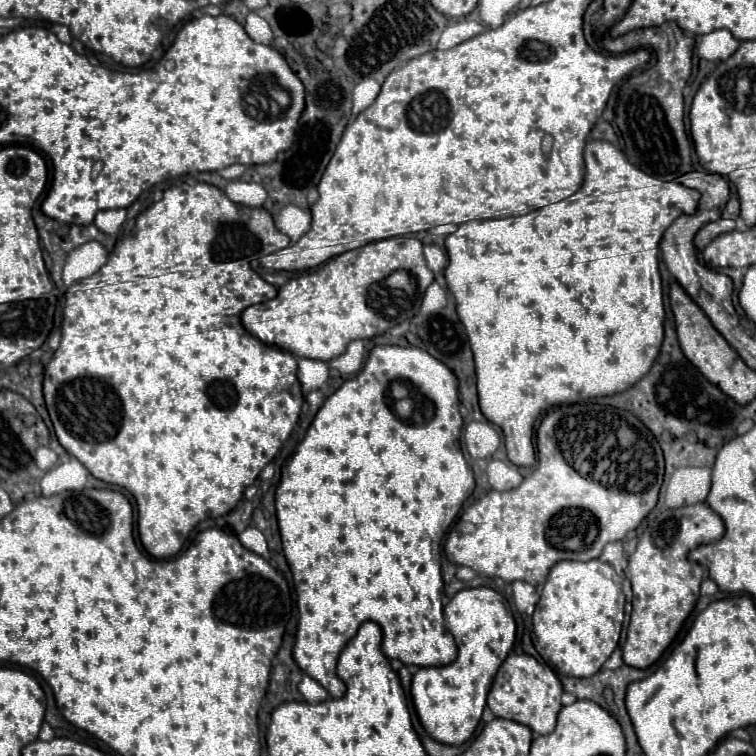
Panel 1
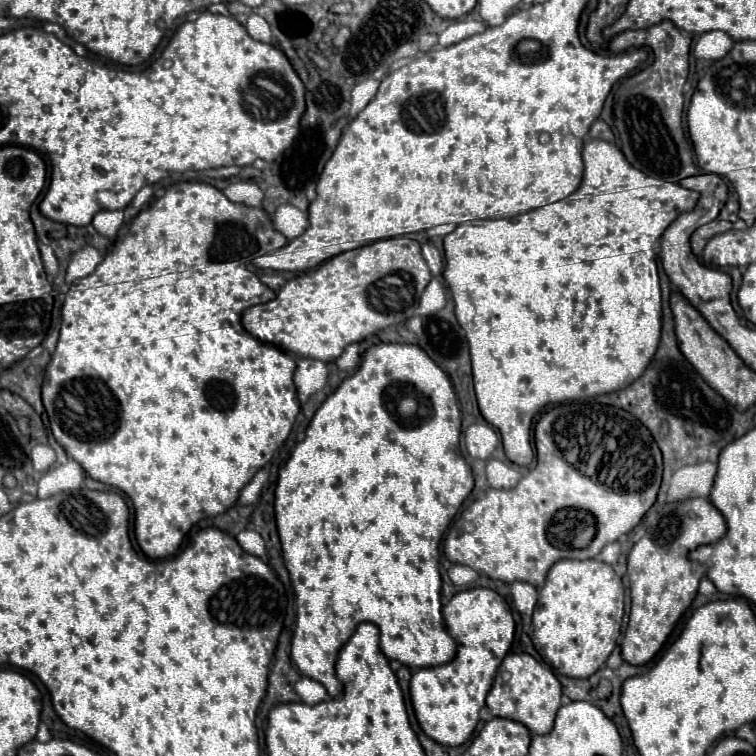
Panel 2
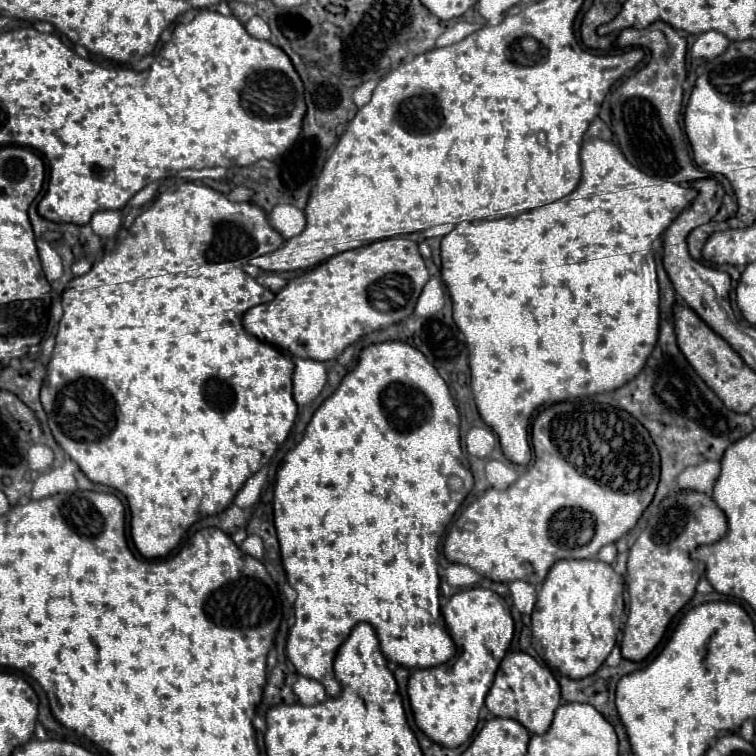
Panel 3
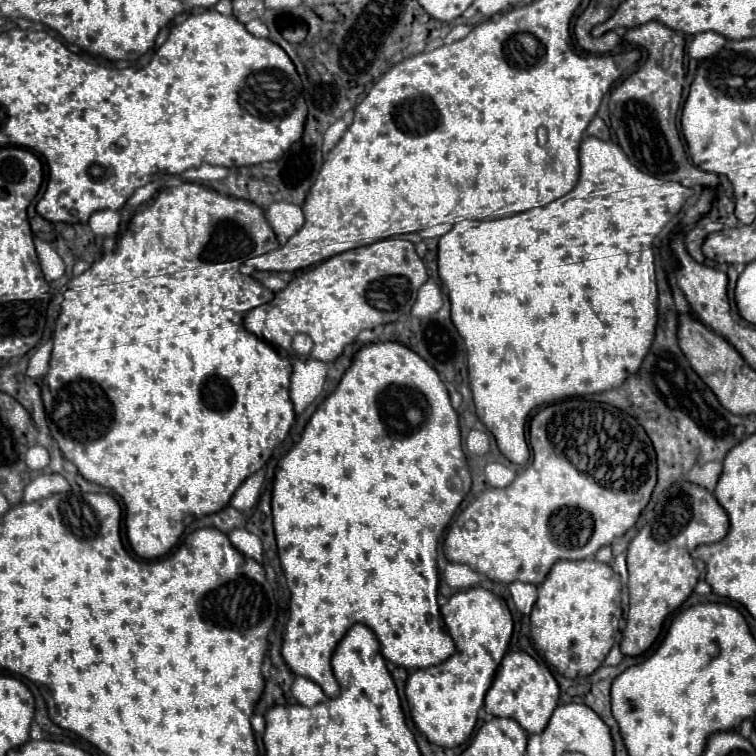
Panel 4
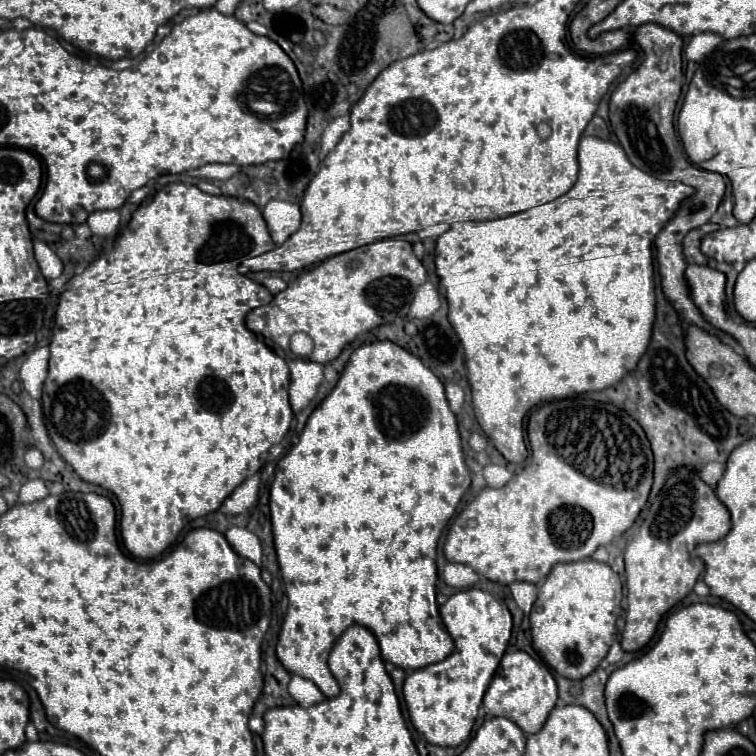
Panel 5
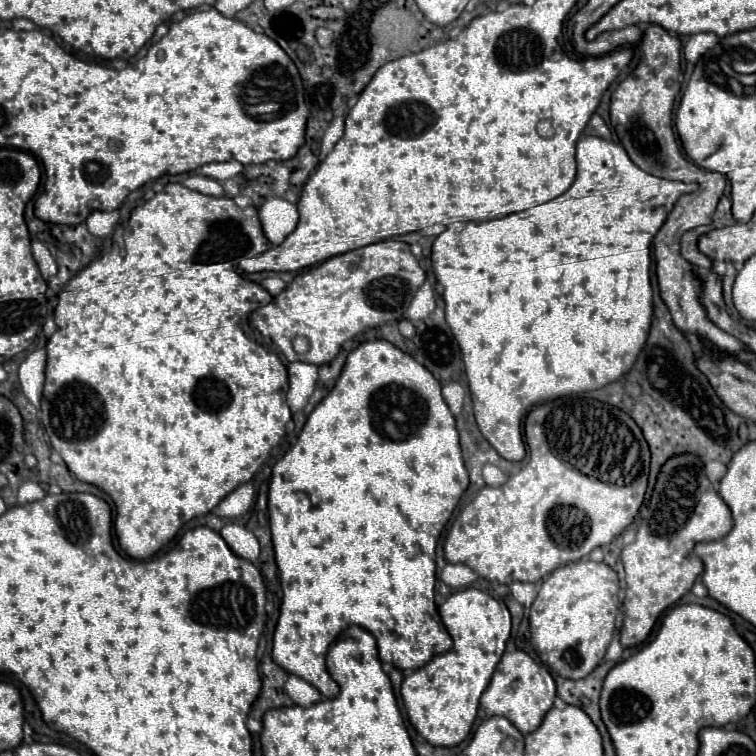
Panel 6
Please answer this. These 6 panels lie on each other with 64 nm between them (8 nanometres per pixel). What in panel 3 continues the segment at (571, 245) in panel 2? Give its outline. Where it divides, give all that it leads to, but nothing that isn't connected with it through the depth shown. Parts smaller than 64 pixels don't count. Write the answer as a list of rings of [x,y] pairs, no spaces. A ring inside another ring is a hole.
[[[590,138],[582,144],[580,150],[582,160],[582,180],[580,186],[568,196],[546,204],[542,208],[524,212],[514,218],[500,218],[500,220],[480,220],[480,222],[460,222],[456,228],[442,238],[440,244],[440,256],[442,256],[442,280],[448,286],[448,292],[452,296],[454,304],[454,322],[464,332],[466,344],[468,344],[468,360],[472,370],[472,392],[478,406],[478,412],[482,420],[498,434],[500,446],[504,456],[514,464],[528,464],[532,458],[532,449],[529,442],[529,427],[532,414],[542,404],[562,402],[568,398],[580,398],[580,396],[594,396],[600,392],[610,392],[632,378],[638,376],[642,366],[646,364],[646,358],[650,356],[650,350],[654,350],[654,342],[658,340],[658,280],[656,280],[656,264],[650,254],[650,244],[672,224],[672,220],[686,208],[690,202],[698,196],[692,188],[684,188],[674,182],[666,182],[654,176],[648,176],[634,168],[620,148],[612,142]],[[596,314],[602,314],[606,322],[596,322]]]

